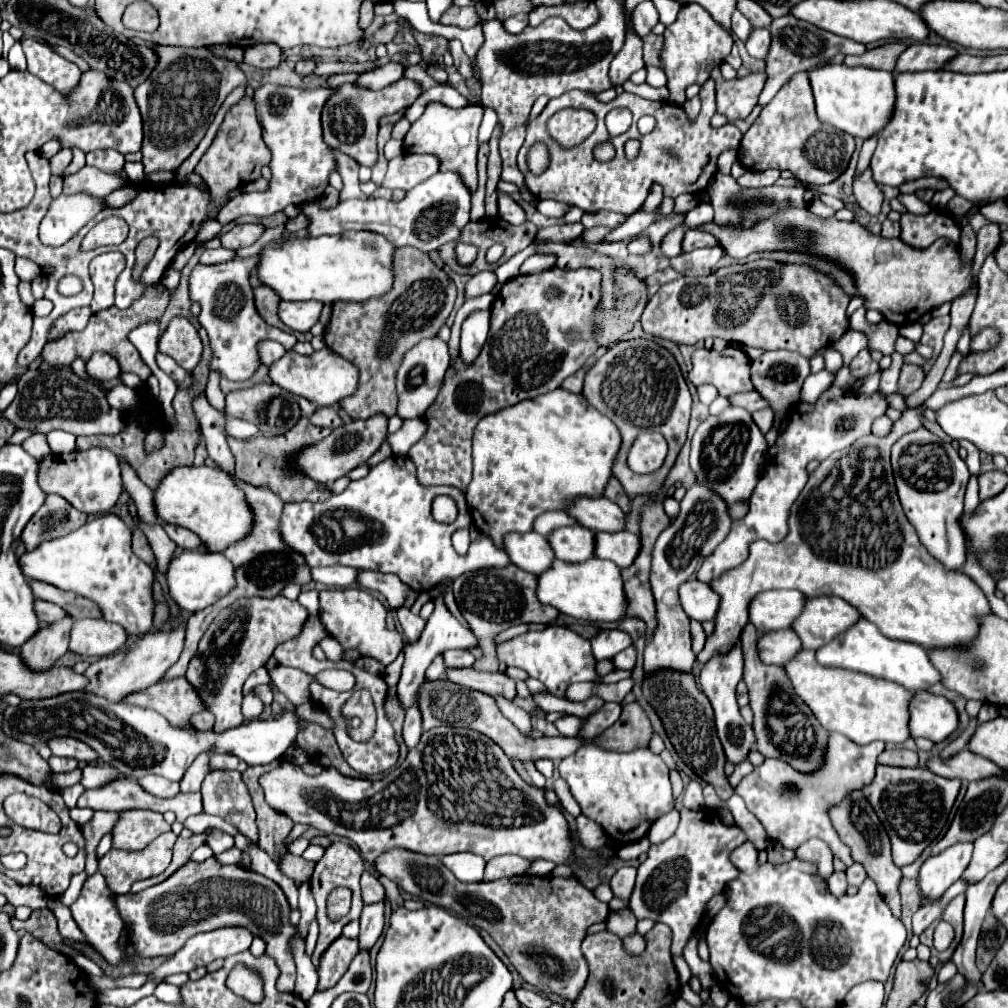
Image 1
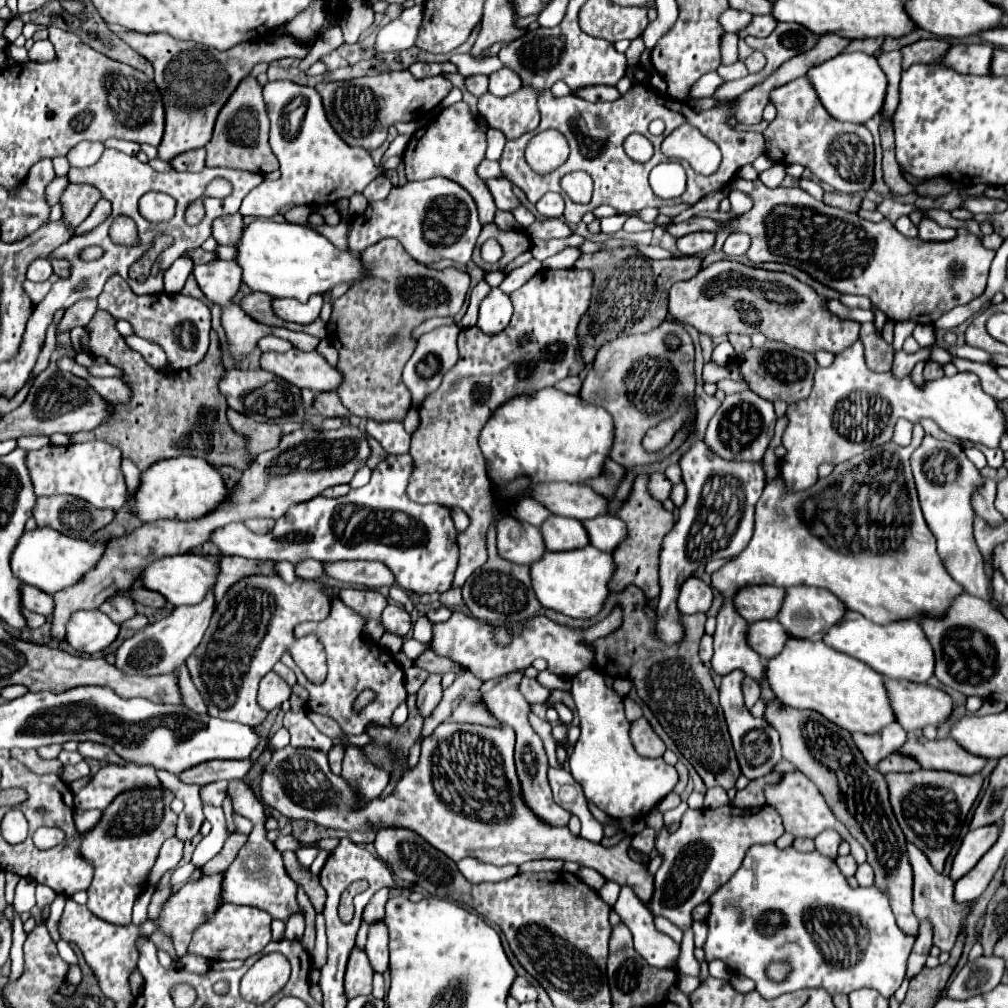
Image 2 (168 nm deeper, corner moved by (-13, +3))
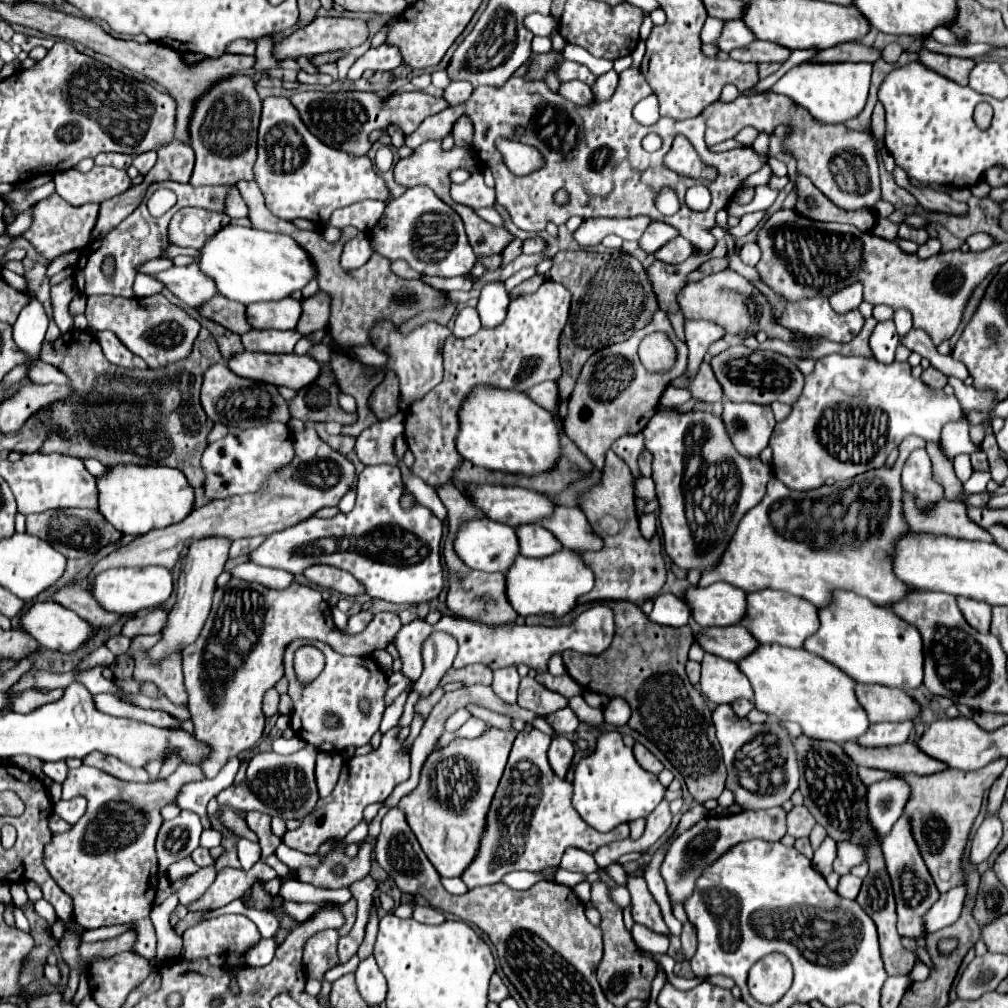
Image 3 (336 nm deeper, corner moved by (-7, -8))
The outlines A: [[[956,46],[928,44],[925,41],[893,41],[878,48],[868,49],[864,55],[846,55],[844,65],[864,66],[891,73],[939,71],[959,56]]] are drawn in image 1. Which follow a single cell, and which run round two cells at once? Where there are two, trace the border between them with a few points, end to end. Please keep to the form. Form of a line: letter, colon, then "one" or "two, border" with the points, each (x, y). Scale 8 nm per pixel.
A: two, border (910, 42), (897, 58), (895, 72)

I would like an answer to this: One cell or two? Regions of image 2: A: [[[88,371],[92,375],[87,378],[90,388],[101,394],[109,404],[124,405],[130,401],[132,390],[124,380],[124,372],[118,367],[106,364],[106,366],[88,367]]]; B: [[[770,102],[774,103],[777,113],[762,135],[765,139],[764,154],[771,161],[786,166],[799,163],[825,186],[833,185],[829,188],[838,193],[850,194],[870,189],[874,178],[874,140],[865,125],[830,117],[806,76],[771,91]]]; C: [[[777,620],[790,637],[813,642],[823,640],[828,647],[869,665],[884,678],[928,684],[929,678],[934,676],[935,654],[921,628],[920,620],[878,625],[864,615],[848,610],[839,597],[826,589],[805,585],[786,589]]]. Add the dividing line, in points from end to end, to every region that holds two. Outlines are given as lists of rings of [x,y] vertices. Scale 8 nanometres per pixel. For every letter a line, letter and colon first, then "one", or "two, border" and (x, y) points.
A: two, border (92, 376), (108, 377), (123, 378)
B: one
C: two, border (848, 610), (822, 637), (823, 639)

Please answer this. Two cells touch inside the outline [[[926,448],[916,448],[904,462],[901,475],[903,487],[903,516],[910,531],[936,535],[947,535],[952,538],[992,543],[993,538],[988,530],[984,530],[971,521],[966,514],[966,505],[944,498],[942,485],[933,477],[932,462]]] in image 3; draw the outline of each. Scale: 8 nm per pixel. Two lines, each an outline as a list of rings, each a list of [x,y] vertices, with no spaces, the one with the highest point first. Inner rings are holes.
[[[916,448],[904,462],[901,484],[905,491],[916,496],[920,510],[929,510],[930,506],[943,499],[942,485],[933,477],[932,462],[926,448]]]
[[[904,489],[902,505],[903,516],[910,531],[947,535],[967,541],[993,541],[988,530],[984,530],[967,517],[964,503],[943,497],[938,503],[930,506],[929,510],[920,510],[916,504],[916,496]]]

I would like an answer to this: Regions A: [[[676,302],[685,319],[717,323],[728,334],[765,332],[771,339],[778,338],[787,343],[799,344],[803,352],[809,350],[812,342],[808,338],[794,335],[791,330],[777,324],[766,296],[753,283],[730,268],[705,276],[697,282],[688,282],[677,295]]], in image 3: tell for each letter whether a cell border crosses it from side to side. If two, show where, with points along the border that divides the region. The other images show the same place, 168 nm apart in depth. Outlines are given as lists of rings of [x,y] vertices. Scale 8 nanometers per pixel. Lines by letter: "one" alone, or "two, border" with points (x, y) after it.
A: one

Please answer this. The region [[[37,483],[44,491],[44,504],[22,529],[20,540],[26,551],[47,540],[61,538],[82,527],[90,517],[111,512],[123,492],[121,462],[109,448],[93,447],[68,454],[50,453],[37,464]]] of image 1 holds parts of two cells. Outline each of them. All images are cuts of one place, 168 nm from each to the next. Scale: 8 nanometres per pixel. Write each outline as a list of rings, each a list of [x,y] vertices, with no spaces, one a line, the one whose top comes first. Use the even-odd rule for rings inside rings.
[[[93,447],[74,450],[68,454],[50,453],[37,464],[37,483],[46,494],[54,493],[65,498],[72,507],[89,516],[111,512],[123,492],[121,462],[109,448]]]
[[[50,493],[45,496],[44,504],[41,504],[40,509],[22,529],[20,540],[24,542],[25,550],[31,551],[47,540],[75,532],[89,521],[90,517],[72,507],[65,498]]]

